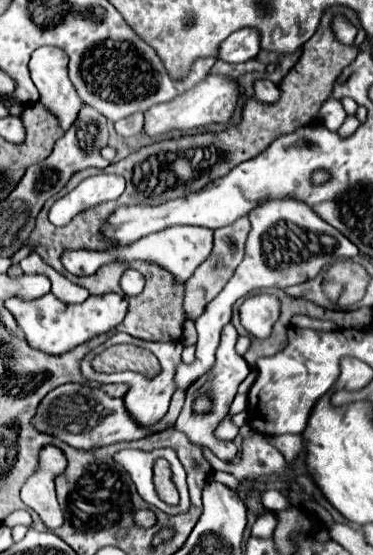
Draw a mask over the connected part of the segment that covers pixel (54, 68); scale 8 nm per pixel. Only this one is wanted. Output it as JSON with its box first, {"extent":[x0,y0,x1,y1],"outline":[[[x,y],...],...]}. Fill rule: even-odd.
{"extent":[30,47,84,131],"outline":[[[40,47],[34,51],[30,59],[30,77],[34,85],[40,91],[40,101],[44,107],[48,107],[60,121],[60,127],[64,131],[70,129],[70,125],[78,119],[78,111],[84,107],[82,99],[78,99],[78,93],[74,91],[74,85],[68,79],[68,59],[66,53],[58,47]]]}

